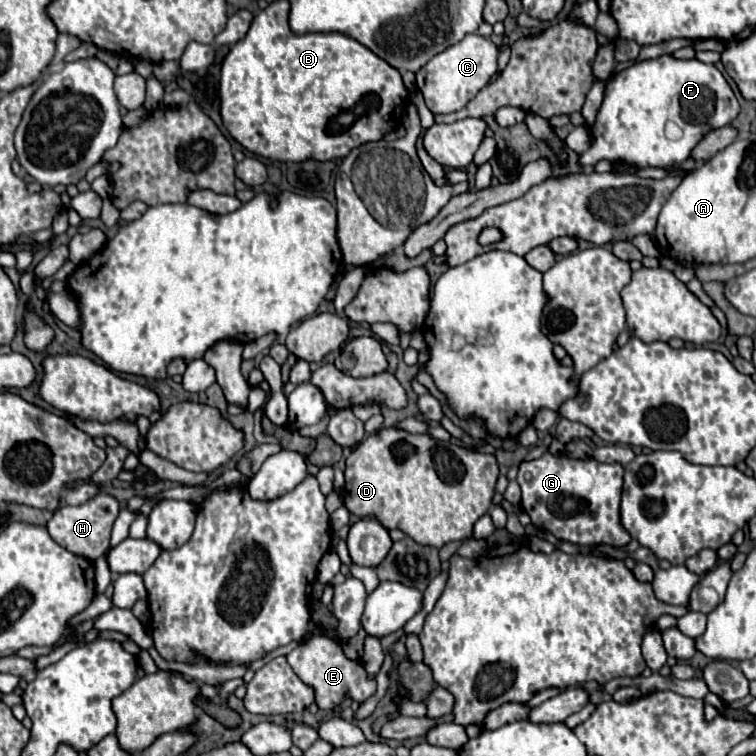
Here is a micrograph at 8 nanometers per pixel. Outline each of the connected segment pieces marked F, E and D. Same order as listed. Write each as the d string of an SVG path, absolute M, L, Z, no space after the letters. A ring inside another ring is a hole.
M661 55L661 57L657 57L657 59L635 61L631 67L627 67L627 69L623 69L623 71L617 71L617 73L613 73L613 75L607 79L607 83L605 83L605 99L603 99L603 103L601 103L601 107L599 107L595 125L591 127L591 137L593 137L593 139L591 139L589 149L579 155L579 165L597 165L599 161L605 159L605 161L609 161L609 163L625 163L625 165L633 165L633 167L649 167L649 165L651 165L651 167L675 167L675 165L679 165L679 163L683 163L685 159L691 157L693 147L695 147L711 129L729 125L729 123L737 117L737 113L739 113L739 101L737 101L733 89L729 87L727 79L721 75L721 71L719 71L715 65L707 65L707 63L703 63L703 61L699 61L699 59L689 59L689 61L685 61L685 59L675 59L673 55ZM667 121L677 123L677 127L683 131L683 137L681 137L681 139L671 141L671 139L665 137L665 123L667 123Z
M319 627L313 631L313 637L307 643L299 645L297 649L293 649L287 655L287 661L289 661L291 669L297 673L297 677L305 685L313 687L313 691L315 691L315 703L317 703L319 709L325 709L325 711L333 711L335 707L339 707L345 701L347 695L353 701L363 703L377 689L375 677L371 677L365 671L365 667L361 667L361 661L345 657L341 643L337 639L327 637Z
M381 429L375 435L363 439L347 457L345 467L345 491L343 505L351 515L375 517L387 529L401 529L419 545L441 549L451 541L465 541L473 535L473 523L489 511L495 495L495 483L499 477L499 465L495 455L469 451L447 441L431 439L429 435L411 435L399 429Z

